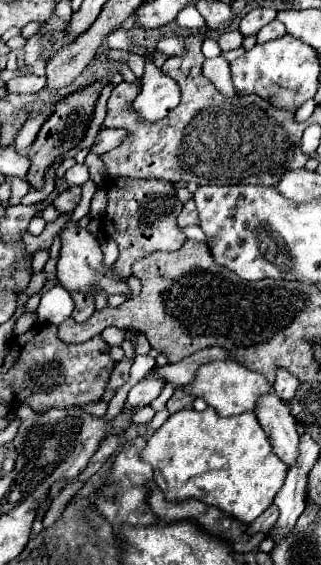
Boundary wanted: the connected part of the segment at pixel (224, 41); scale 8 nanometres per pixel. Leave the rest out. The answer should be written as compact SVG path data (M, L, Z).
M231 30L231 32L221 34L217 42L219 42L221 50L227 52L227 50L235 50L235 48L239 48L239 46L243 44L243 38L245 38L245 36L243 36L239 30Z

